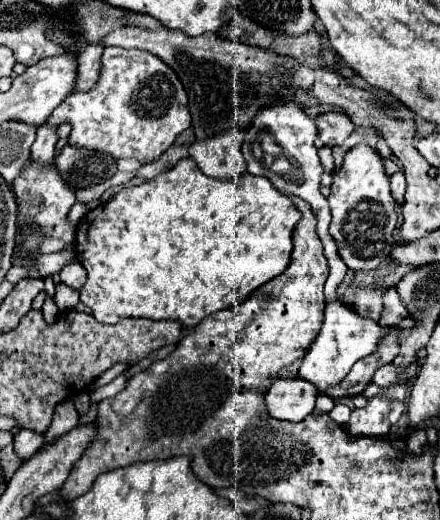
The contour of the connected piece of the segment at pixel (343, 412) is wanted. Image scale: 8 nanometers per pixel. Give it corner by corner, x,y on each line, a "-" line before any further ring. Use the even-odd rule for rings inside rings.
336,403
336,405
334,405
334,409
330,411
332,419
336,419
336,423
342,423
342,425
348,421
350,413
352,413
352,409
350,409
348,405
342,405
342,403

